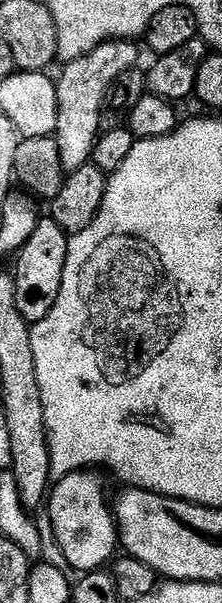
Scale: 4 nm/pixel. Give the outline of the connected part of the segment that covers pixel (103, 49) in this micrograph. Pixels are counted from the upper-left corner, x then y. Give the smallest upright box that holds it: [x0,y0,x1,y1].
[53,40,139,173]

